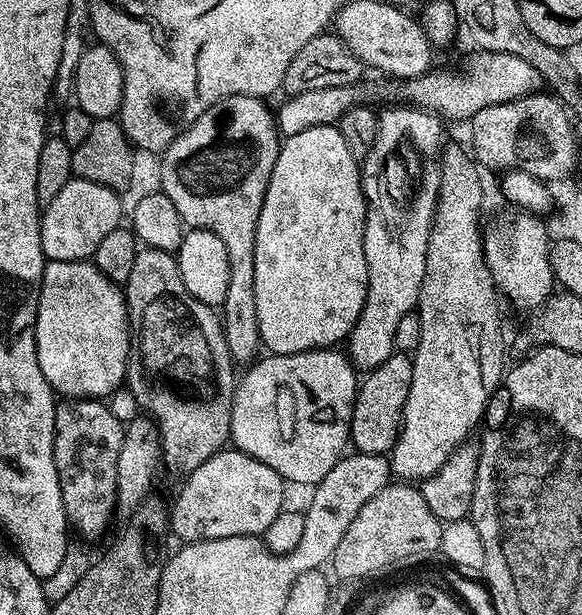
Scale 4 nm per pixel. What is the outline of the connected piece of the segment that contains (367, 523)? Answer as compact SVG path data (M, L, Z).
M387 483L356 511L356 519L352 519L348 531L344 531L344 539L340 539L340 547L336 547L332 566L342 581L357 582L358 577L370 577L397 561L422 557L425 553L437 554L442 526L443 522L428 511L421 488L410 483Z

